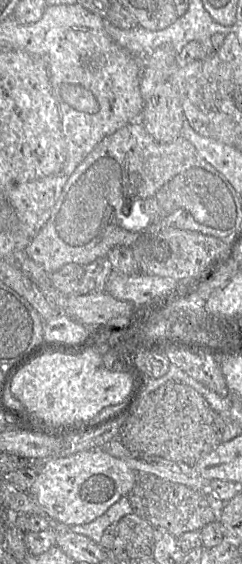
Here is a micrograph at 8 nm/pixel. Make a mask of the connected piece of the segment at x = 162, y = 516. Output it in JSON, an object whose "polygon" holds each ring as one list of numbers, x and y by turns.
{"polygon":[[137,474,133,488,127,494,133,514,162,528,174,537,189,531,200,531,211,522,218,521,206,497,207,489,192,489,186,485,161,479,152,474]]}

